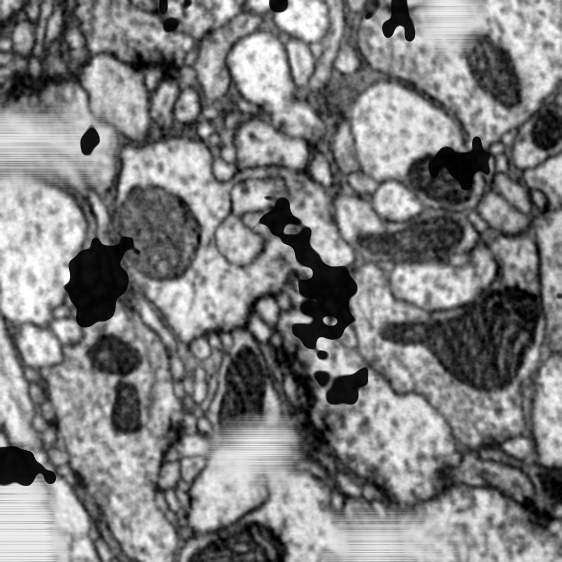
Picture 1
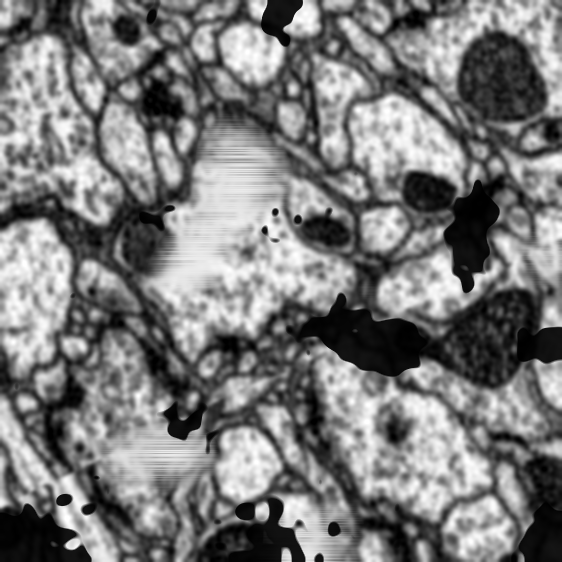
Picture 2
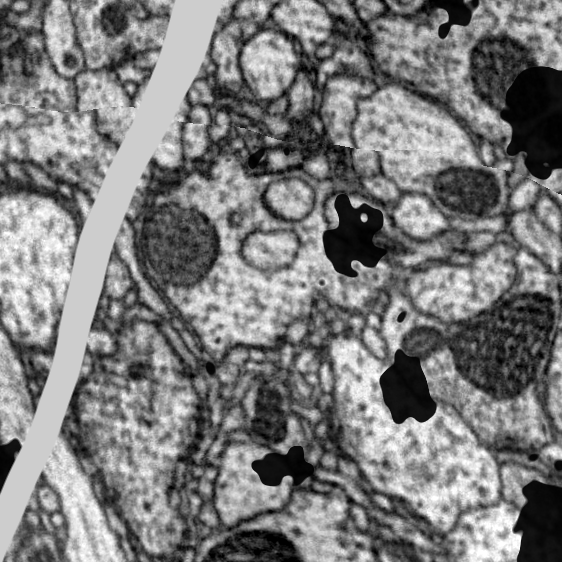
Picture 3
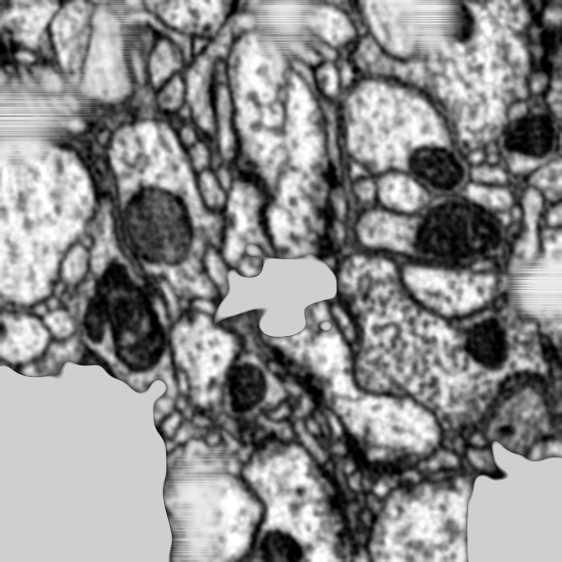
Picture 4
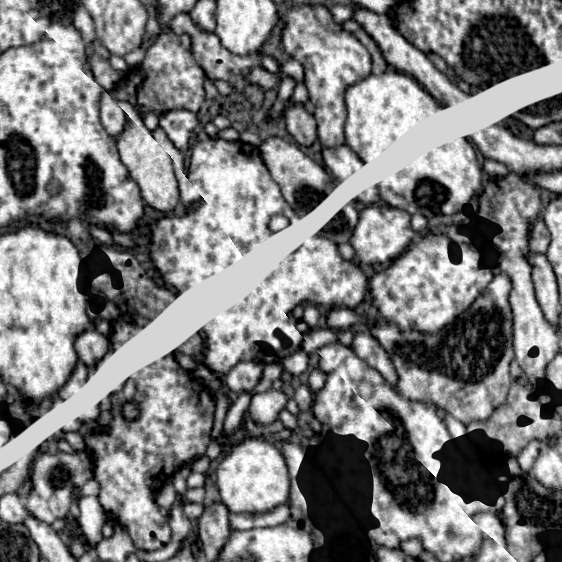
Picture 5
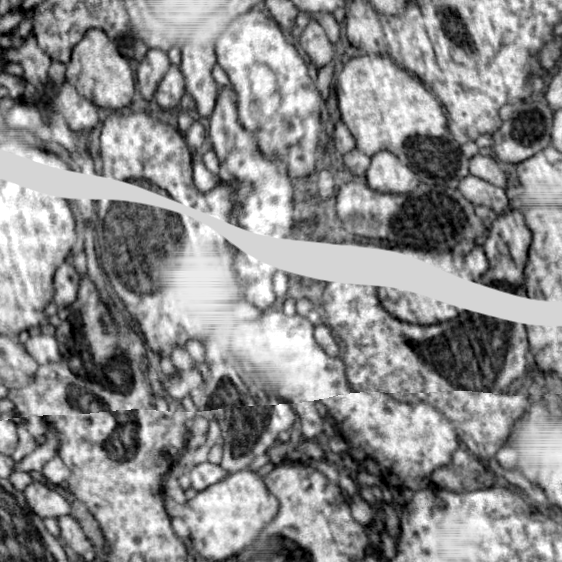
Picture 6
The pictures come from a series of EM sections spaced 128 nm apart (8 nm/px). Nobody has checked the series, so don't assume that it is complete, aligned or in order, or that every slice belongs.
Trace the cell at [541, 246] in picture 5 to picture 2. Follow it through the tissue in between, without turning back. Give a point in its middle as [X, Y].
[519, 221]

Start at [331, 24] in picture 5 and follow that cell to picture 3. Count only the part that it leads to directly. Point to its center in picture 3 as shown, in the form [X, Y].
[341, 93]

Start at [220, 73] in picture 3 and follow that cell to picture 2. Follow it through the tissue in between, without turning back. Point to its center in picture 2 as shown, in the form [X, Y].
[203, 43]

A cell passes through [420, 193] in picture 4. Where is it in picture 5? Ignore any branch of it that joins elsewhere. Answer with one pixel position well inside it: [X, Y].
[383, 231]

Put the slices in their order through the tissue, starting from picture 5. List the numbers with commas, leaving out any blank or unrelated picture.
5, 2, 3, 1, 6, 4

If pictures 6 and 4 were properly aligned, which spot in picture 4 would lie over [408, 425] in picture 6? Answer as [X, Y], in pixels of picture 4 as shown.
[396, 419]

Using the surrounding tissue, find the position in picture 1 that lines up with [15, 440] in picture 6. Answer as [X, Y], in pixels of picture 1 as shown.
[6, 422]

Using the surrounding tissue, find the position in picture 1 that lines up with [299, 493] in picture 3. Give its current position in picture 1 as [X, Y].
[275, 486]

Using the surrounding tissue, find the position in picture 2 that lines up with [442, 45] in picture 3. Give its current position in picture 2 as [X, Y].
[430, 47]

